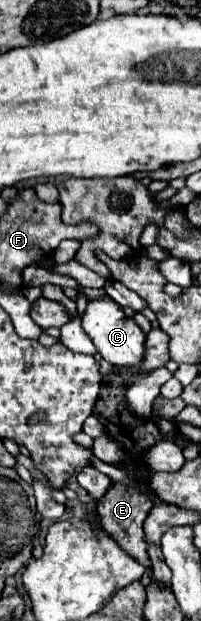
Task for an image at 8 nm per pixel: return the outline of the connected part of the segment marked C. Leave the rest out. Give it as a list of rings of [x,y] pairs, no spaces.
[[[108,296],[88,300],[88,306],[82,314],[82,330],[92,338],[94,346],[102,354],[104,360],[108,360],[114,366],[138,366],[142,362],[144,354],[144,332],[138,328],[134,318],[128,318],[120,314],[122,308]]]

